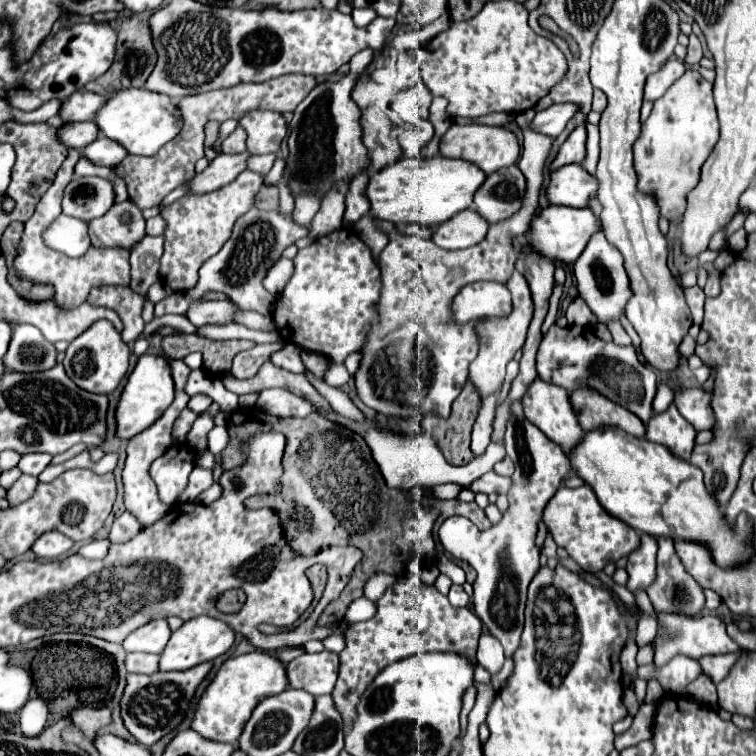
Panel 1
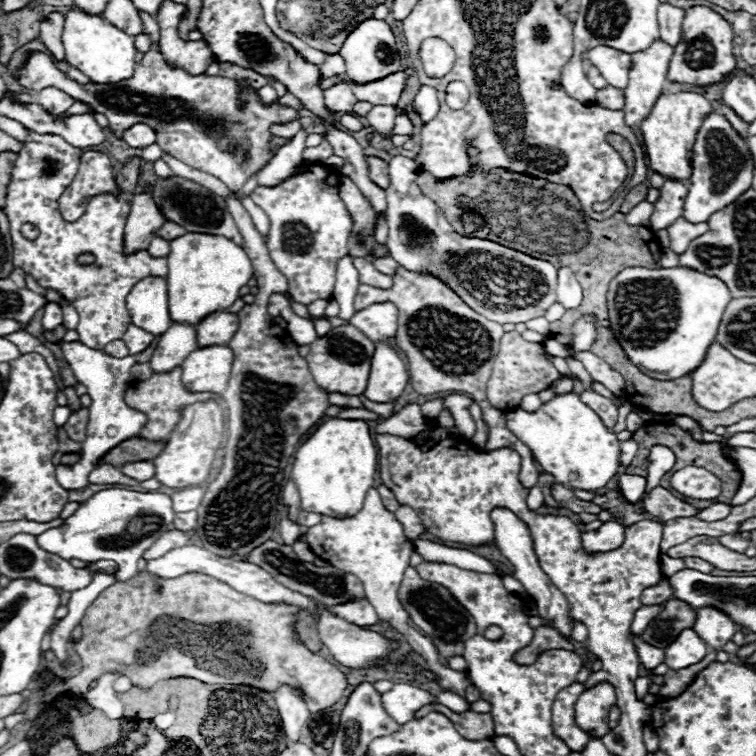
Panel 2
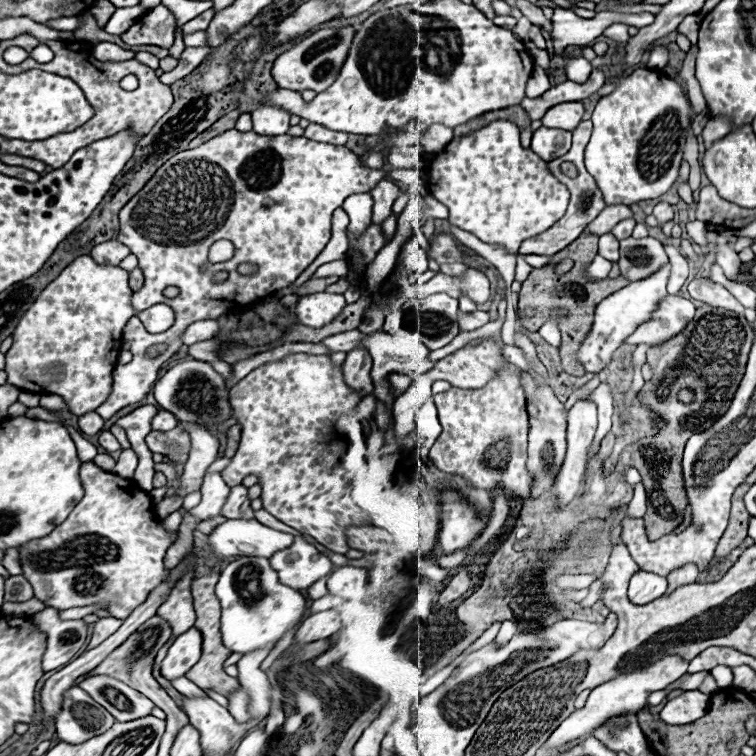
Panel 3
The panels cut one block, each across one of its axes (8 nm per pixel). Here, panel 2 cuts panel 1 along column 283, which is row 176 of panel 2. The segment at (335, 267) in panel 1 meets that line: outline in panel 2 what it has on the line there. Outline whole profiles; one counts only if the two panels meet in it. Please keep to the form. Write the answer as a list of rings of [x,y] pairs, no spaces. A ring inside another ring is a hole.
[[[302,164],[302,168],[282,184],[274,188],[258,186],[252,192],[254,204],[260,206],[270,220],[266,246],[276,268],[288,278],[288,294],[292,296],[294,302],[312,304],[314,300],[330,298],[334,290],[338,260],[340,256],[348,256],[348,236],[352,230],[352,220],[344,202],[338,196],[338,184],[340,184],[340,174],[334,168],[328,168],[322,164]]]

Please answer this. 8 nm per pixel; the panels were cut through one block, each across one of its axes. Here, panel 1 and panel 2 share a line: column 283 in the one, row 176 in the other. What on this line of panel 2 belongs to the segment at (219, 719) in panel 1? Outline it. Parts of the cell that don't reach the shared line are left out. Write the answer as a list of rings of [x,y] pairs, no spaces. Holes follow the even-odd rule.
[[[676,92],[670,96],[660,96],[656,106],[652,108],[650,116],[640,124],[642,136],[644,136],[644,148],[648,156],[648,166],[670,178],[670,180],[684,180],[688,184],[692,176],[692,164],[690,164],[690,150],[696,140],[696,132],[700,130],[702,118],[712,112],[712,104],[694,92]]]

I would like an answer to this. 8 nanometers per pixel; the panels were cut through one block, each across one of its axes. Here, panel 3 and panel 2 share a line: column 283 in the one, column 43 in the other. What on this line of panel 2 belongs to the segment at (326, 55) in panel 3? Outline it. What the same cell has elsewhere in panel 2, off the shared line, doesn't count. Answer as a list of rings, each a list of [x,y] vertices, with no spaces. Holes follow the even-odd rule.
[[[140,12],[140,18],[144,24],[144,32],[148,32],[148,36],[152,38],[152,48],[144,54],[144,60],[136,64],[134,76],[130,80],[110,86],[92,82],[80,86],[78,82],[62,74],[48,54],[32,52],[28,64],[20,72],[18,82],[36,92],[46,86],[68,92],[68,96],[72,96],[74,100],[80,100],[92,106],[96,112],[104,114],[108,118],[108,128],[116,138],[122,138],[124,132],[132,128],[132,124],[148,124],[156,132],[158,146],[166,154],[196,170],[220,178],[230,190],[240,192],[246,180],[258,174],[260,168],[264,168],[264,164],[268,164],[268,160],[276,154],[276,150],[270,148],[270,126],[288,124],[292,120],[298,120],[300,114],[290,106],[282,106],[280,102],[272,102],[270,106],[266,106],[256,90],[248,90],[244,102],[238,94],[236,80],[208,74],[188,76],[184,68],[168,66],[160,52],[158,22],[146,12]]]

